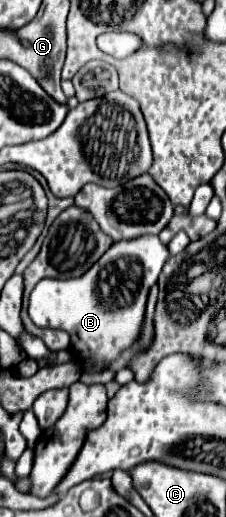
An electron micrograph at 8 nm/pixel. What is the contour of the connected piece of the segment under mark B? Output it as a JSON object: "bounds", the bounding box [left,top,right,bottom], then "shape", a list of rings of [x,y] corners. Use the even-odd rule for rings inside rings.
{"bounds":[28,235,168,373],"shape":[[[156,235],[118,241],[84,275],[72,279],[42,279],[30,293],[28,315],[40,328],[68,332],[73,338],[70,350],[82,363],[92,361],[86,373],[102,373],[140,339],[148,291],[158,281],[168,257],[168,247],[164,247]]]}

